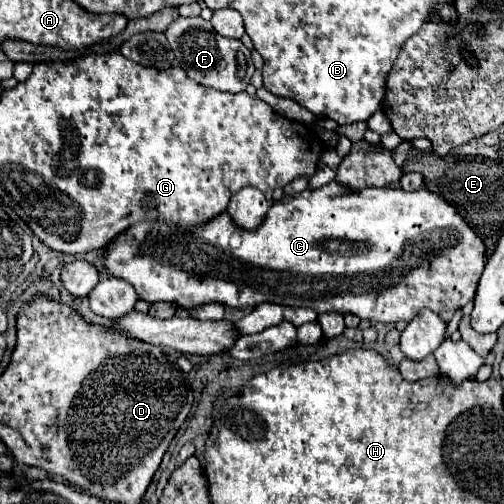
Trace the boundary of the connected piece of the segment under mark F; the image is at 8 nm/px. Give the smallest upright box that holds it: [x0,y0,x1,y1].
[165,18,255,92]

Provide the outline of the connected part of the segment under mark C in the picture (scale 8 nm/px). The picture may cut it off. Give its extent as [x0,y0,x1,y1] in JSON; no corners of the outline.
[105,180,487,324]

